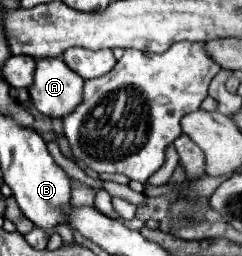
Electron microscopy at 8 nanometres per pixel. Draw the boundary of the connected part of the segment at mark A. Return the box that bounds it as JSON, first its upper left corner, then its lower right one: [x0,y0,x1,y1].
[28,58,84,118]

